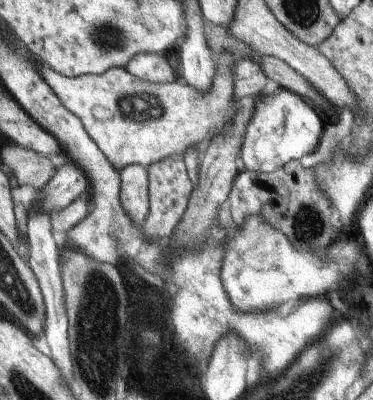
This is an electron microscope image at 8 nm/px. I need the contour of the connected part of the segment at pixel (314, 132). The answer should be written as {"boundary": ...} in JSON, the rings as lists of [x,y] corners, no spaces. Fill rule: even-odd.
{"boundary":[[[279,87],[275,93],[260,91],[255,97],[253,113],[244,127],[240,143],[239,157],[245,170],[270,172],[291,160],[298,161],[307,153],[314,153],[321,145],[324,126],[317,113],[296,93]]]}

